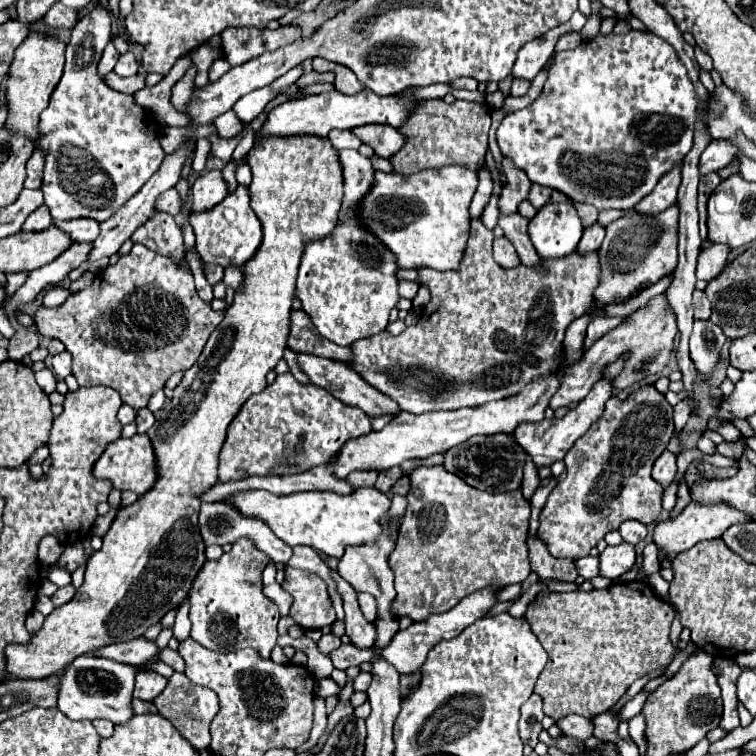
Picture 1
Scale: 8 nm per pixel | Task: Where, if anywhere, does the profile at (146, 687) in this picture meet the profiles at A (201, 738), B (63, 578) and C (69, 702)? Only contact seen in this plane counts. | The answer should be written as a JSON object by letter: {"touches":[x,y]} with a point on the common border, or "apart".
{"A":{"touches":[162,691]},"B":"apart","C":{"touches":[134,683]}}

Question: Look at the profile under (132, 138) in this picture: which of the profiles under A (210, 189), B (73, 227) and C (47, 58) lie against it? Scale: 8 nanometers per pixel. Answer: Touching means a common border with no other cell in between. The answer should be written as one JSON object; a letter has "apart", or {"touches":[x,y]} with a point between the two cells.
{"A":"apart","B":{"touches":[76,218]},"C":{"touches":[50,95]}}

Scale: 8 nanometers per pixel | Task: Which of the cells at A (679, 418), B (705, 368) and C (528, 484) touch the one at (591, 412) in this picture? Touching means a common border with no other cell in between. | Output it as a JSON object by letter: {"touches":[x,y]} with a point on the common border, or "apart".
{"A":"apart","B":"apart","C":{"touches":[530,459]}}

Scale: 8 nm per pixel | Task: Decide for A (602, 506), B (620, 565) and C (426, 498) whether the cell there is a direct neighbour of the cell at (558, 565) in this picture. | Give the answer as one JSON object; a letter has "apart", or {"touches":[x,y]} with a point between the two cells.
{"A":{"touches":[550,553]},"B":"apart","C":{"touches":[527,553]}}

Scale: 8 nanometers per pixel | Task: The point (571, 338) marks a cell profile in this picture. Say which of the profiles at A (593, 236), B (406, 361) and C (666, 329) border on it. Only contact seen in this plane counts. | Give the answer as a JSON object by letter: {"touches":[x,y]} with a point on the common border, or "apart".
{"A":"apart","B":{"touches":[568,325]},"C":{"touches":[576,361]}}

